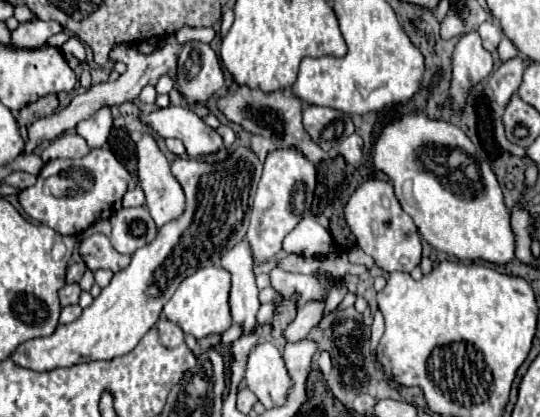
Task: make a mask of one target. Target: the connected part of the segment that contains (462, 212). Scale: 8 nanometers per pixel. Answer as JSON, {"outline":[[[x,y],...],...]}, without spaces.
{"outline":[[[422,111],[408,115],[396,113],[392,121],[384,125],[374,145],[374,167],[390,177],[402,209],[412,217],[418,233],[432,247],[458,259],[482,259],[498,265],[504,265],[514,257],[514,233],[510,227],[510,211],[502,201],[502,189],[490,165],[480,157],[476,145],[460,127],[430,119]]]}

